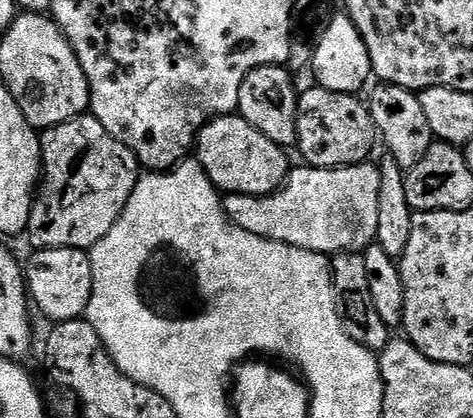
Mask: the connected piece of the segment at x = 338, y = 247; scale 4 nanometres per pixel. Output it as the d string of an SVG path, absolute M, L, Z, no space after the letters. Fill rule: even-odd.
M373 162L351 167L295 166L281 187L270 195L226 195L226 216L240 229L256 233L256 237L271 239L296 249L308 249L327 257L339 253L361 253L378 238L376 220L380 206L380 173Z

